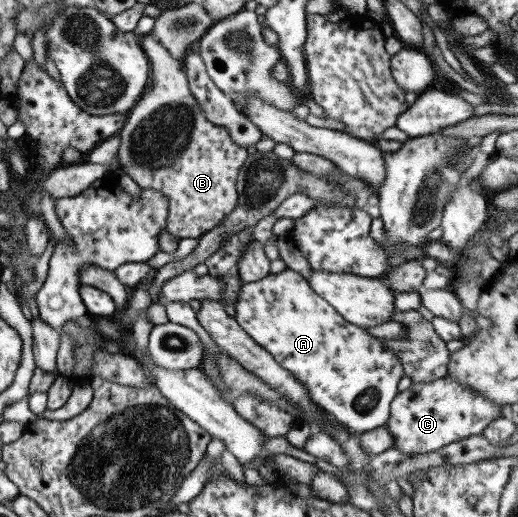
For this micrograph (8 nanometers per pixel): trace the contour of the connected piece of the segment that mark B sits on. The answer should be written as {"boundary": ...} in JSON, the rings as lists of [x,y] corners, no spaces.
{"boundary":[[[153,34],[139,35],[139,45],[150,61],[151,79],[140,98],[127,112],[125,125],[118,131],[120,146],[118,161],[122,170],[132,177],[142,189],[160,191],[168,199],[166,230],[175,238],[200,239],[206,231],[211,231],[238,202],[236,183],[238,173],[248,158],[247,150],[230,138],[224,127],[211,123],[200,110],[195,96],[191,93],[187,74],[181,60],[176,60],[167,49],[155,39]]]}

